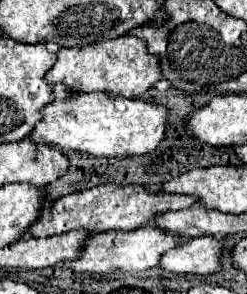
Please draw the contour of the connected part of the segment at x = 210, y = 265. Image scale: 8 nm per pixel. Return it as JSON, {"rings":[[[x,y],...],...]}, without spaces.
{"rings":[[[200,236],[180,242],[160,258],[160,268],[174,274],[214,274],[220,270],[222,240]]]}

